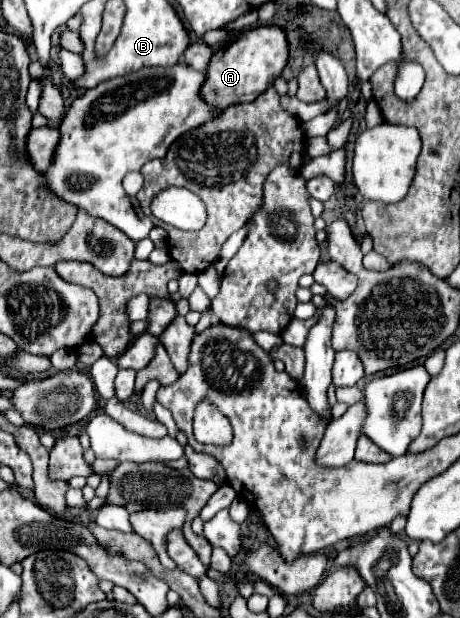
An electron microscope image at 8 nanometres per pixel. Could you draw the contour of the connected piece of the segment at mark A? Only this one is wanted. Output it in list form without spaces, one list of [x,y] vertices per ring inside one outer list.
[[[259,25],[245,31],[231,45],[217,49],[209,63],[207,81],[203,85],[203,97],[217,109],[225,109],[235,103],[245,103],[267,91],[281,75],[289,61],[287,33],[277,25]]]

